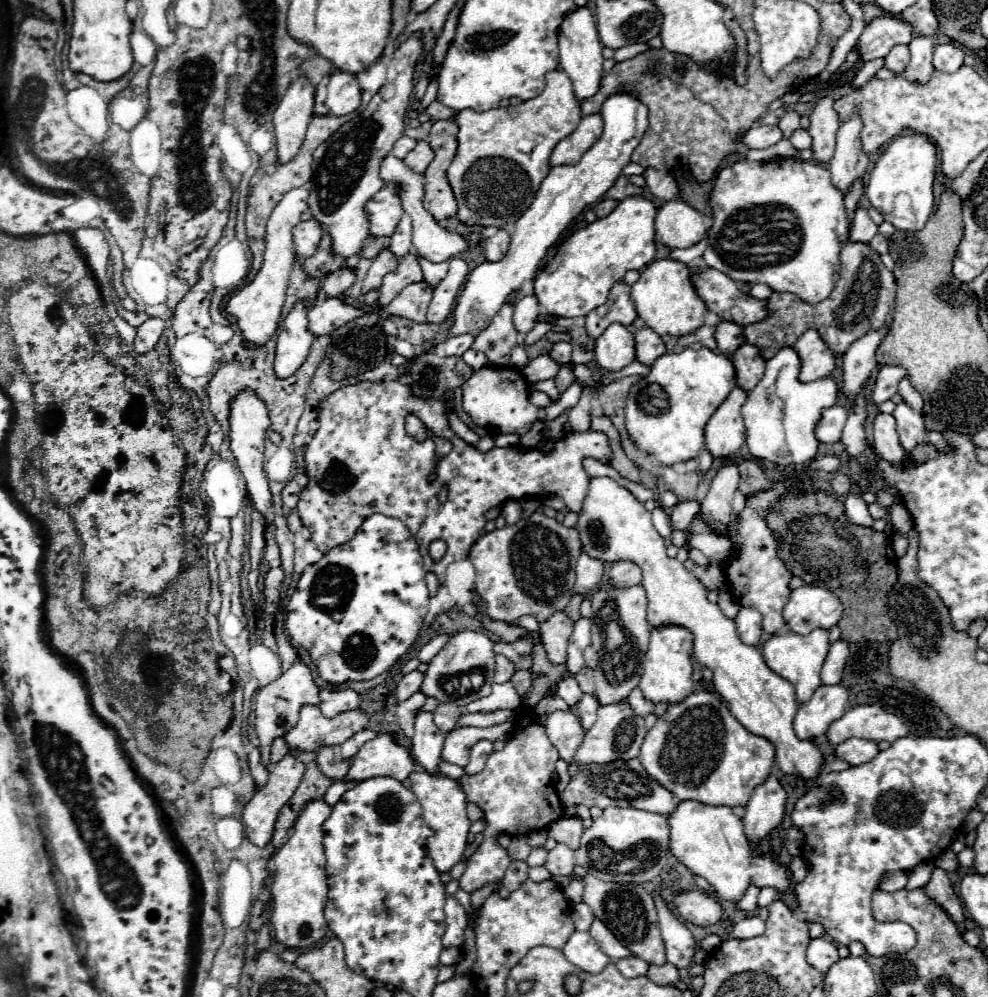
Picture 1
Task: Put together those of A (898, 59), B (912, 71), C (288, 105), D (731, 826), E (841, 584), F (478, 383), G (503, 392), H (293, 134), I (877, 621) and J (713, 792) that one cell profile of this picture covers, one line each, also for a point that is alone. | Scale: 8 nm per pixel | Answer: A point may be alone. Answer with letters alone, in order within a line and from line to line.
A
B
C H
D
E I
F G
J

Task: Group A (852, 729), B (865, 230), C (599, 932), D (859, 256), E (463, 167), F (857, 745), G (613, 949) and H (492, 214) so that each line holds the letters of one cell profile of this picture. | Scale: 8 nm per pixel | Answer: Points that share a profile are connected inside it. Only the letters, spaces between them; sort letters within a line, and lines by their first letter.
A
B
C G
D
E H
F

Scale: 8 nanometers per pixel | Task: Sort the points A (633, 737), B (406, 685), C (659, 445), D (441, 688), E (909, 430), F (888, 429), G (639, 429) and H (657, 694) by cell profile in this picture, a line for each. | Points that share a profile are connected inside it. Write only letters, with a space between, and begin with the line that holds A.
A
B
C G
D
E
F
H

